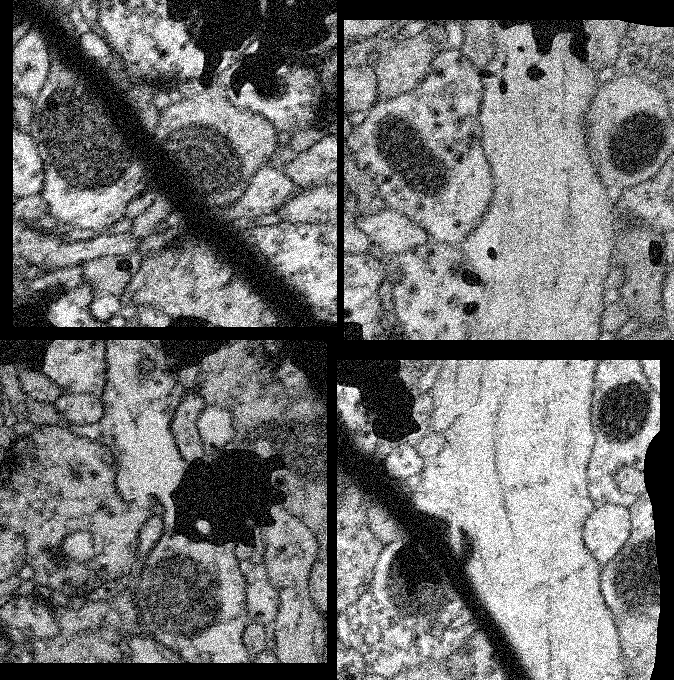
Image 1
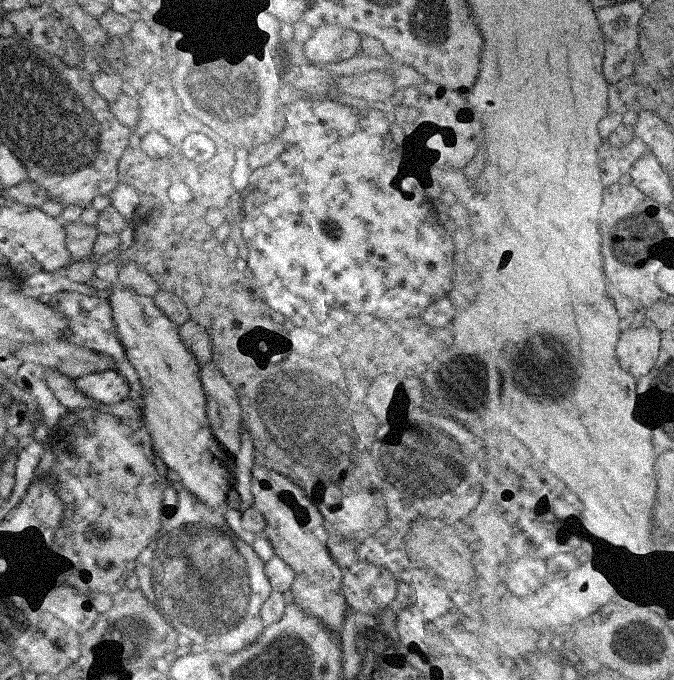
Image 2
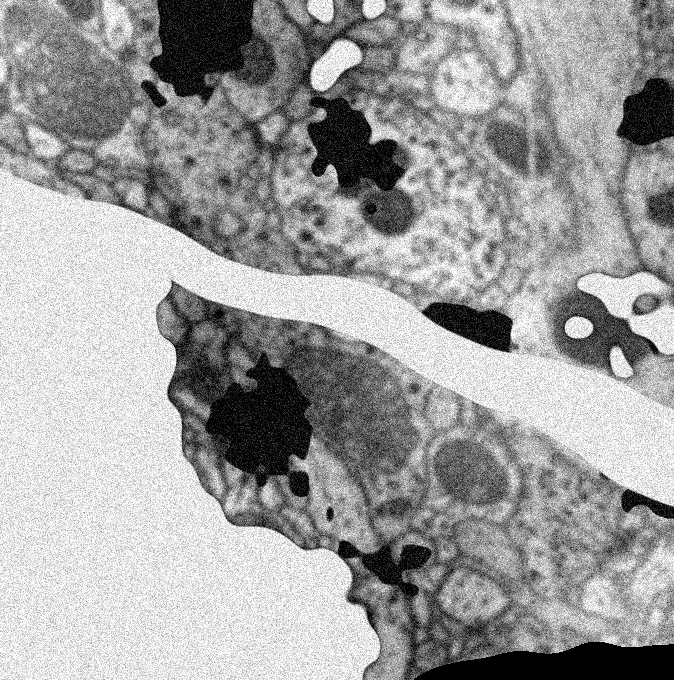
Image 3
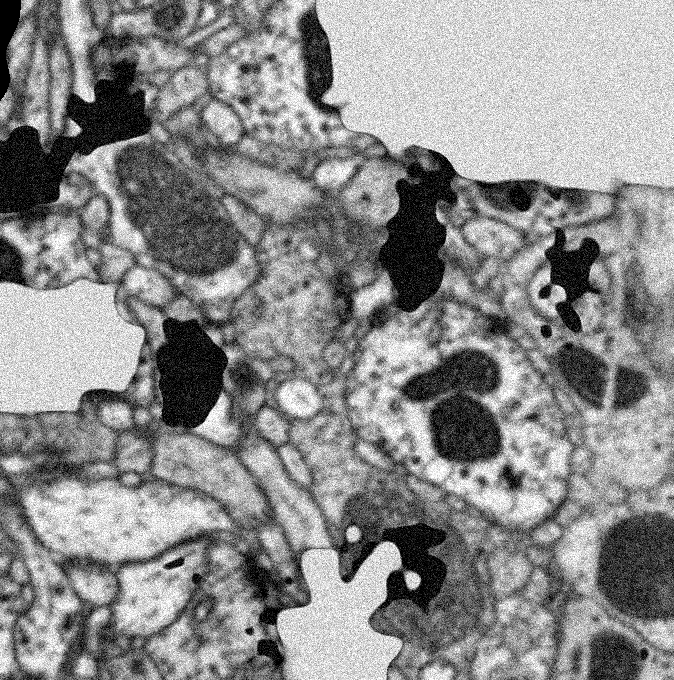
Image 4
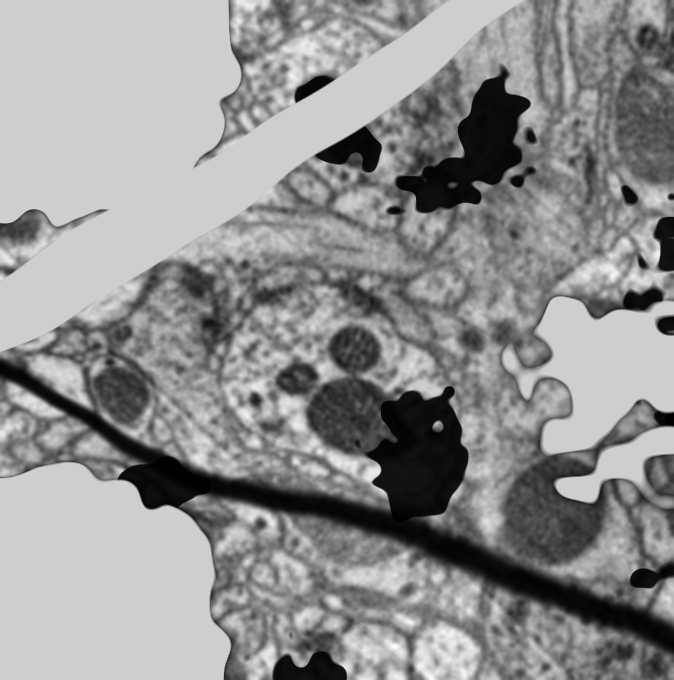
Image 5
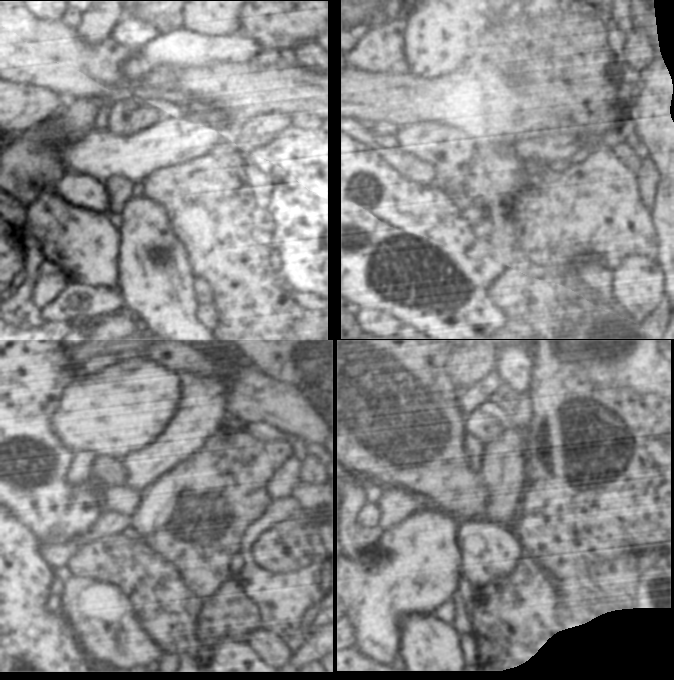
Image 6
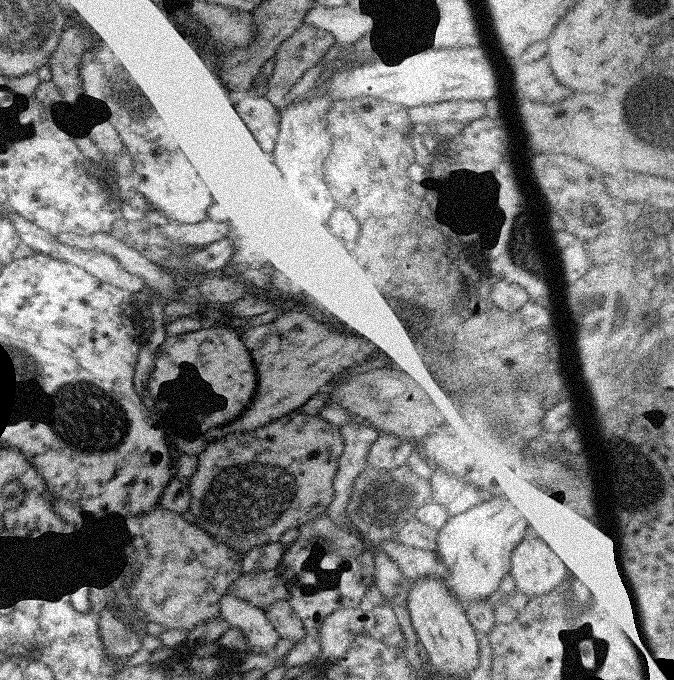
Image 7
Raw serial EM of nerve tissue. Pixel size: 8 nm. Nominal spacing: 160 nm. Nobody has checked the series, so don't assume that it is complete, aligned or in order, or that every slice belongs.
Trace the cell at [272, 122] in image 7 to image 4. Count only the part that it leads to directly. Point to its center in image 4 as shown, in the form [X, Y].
[151, 288]

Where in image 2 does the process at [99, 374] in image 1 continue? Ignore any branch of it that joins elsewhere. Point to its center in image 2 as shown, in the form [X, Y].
[89, 326]

